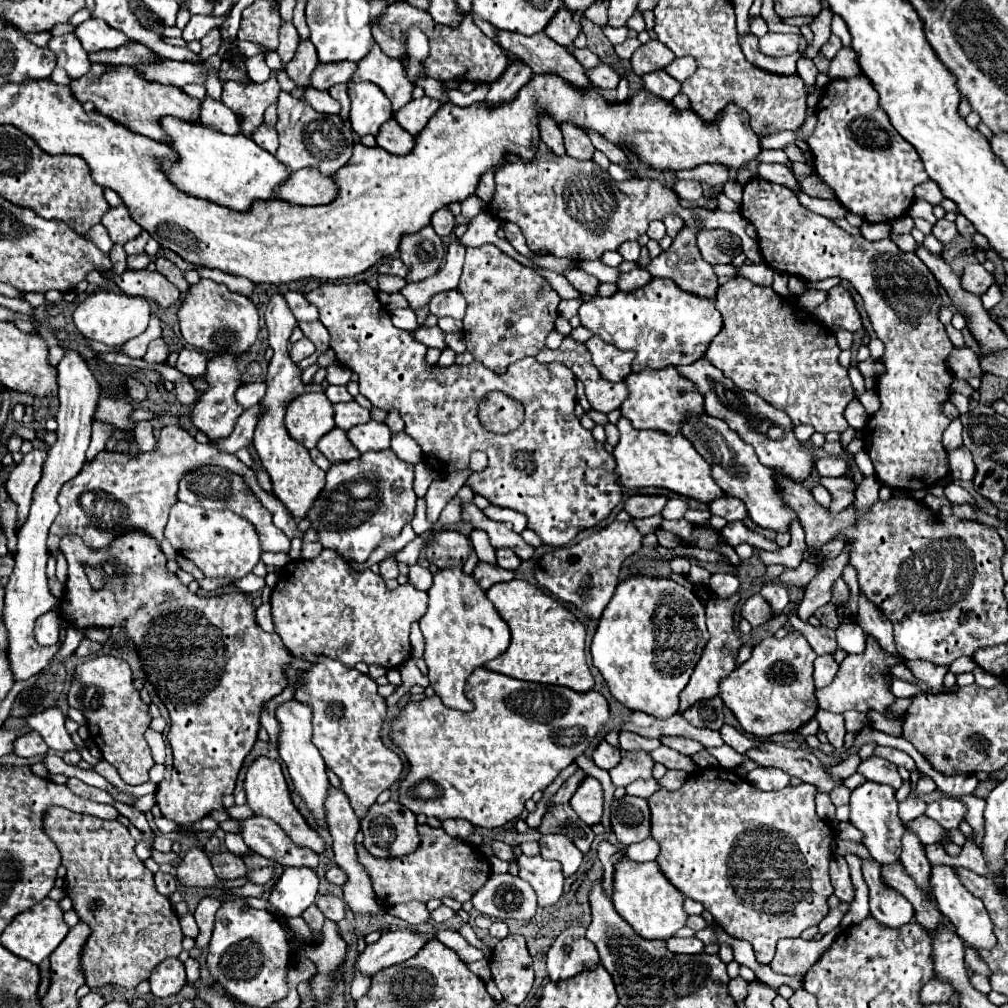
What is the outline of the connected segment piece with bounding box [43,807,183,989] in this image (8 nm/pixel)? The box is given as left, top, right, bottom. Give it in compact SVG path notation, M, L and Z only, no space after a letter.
M49 807L43 815L43 831L47 831L47 837L51 837L61 853L63 867L67 869L63 889L73 901L73 911L83 923L91 927L91 935L81 949L79 967L85 975L85 985L89 989L99 989L105 985L121 985L133 989L141 981L149 979L151 971L163 959L179 957L183 949L179 917L173 911L169 899L155 889L153 873L135 855L135 839L129 835L129 829L125 825L121 825L119 821L103 821L93 815L75 813L65 807Z

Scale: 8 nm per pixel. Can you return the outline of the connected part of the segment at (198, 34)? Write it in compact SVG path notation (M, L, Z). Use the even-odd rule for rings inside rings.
M191 15L187 27L183 29L183 39L185 41L193 41L193 39L201 39L203 35L207 35L211 29L220 27L227 19L228 15L219 17L207 17L207 15Z

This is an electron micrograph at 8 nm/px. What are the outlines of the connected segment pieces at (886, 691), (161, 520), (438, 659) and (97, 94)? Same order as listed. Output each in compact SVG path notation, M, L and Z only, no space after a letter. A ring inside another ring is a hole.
M867 635L867 649L859 655L847 655L843 659L843 663L839 665L835 681L829 687L817 689L819 707L825 711L833 711L833 713L845 713L849 709L855 709L855 711L861 711L867 715L871 711L877 711L883 717L899 721L903 725L903 715L897 715L889 709L897 701L897 697L891 693L891 673L889 671L891 671L891 667L895 667L899 663L903 663L901 657L883 651L879 641L875 641L875 637L871 637L871 635Z
M169 425L169 427L161 429L157 447L153 451L139 453L137 457L101 451L93 461L87 461L83 465L83 469L71 481L67 481L67 485L63 485L63 489L59 491L59 497L57 497L59 505L61 505L61 513L57 515L55 523L49 529L49 539L47 539L49 553L57 559L59 543L65 535L79 535L83 539L83 543L87 543L87 547L91 547L91 549L103 549L103 547L111 545L111 541L115 541L117 535L121 537L127 531L143 531L151 539L161 543L163 529L165 529L167 517L169 517L169 509L171 509L171 505L177 503L179 481L193 469L205 467L205 465L225 467L225 469L231 469L231 471L243 475L247 485L253 489L253 493L273 513L273 523L289 539L303 535L301 531L297 531L297 521L293 521L289 511L273 495L265 493L259 487L255 473L245 463L241 463L235 455L215 449L209 443L207 445L197 443L185 429ZM85 495L93 495L93 499L89 503L83 503ZM111 495L117 495L117 505L113 503Z
M443 569L433 577L427 613L421 617L421 631L425 637L425 661L429 667L429 685L441 701L459 711L471 711L475 705L465 697L467 677L481 665L503 655L509 647L509 627L495 611L473 577L463 575L461 569Z
M91 63L89 73L79 79L73 79L69 83L69 89L81 103L91 101L99 113L125 125L133 133L145 135L161 143L167 141L167 135L159 129L161 117L173 115L173 117L179 117L191 123L199 121L201 103L197 99L183 93L183 89L175 89L173 85L159 85L155 81L143 81L143 77L139 77L139 73L135 73L135 69L129 65Z

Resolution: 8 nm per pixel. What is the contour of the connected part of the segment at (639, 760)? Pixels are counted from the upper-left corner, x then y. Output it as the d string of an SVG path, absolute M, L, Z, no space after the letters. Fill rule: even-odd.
M629 751L623 755L621 763L609 771L615 787L627 787L637 779L653 777L653 763L643 765L643 751Z

